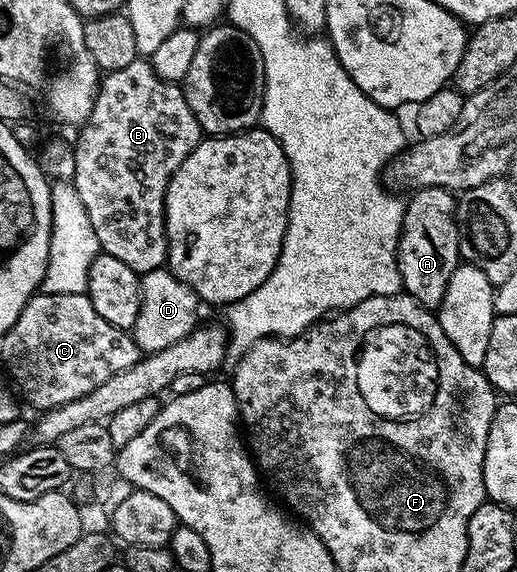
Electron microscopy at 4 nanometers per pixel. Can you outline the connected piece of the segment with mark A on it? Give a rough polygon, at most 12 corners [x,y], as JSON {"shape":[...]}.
{"shape":[[415,191],[396,249],[403,293],[435,311],[461,262],[457,195]]}

